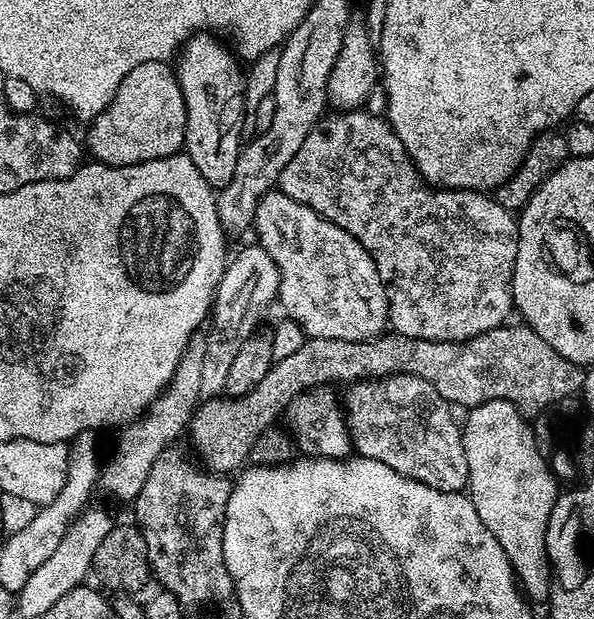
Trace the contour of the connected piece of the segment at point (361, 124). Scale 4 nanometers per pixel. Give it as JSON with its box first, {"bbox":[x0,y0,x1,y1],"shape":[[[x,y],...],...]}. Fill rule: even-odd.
{"bbox":[278,110,517,341],"shape":[[[365,110],[333,111],[325,115],[306,134],[306,142],[298,149],[298,154],[286,162],[286,170],[282,170],[278,181],[278,188],[285,192],[296,202],[304,203],[311,210],[317,212],[322,218],[336,223],[352,234],[373,256],[377,264],[378,274],[384,283],[389,298],[388,323],[391,331],[399,336],[413,336],[414,338],[426,338],[427,341],[468,341],[486,330],[494,330],[500,327],[513,315],[512,303],[512,271],[514,270],[514,258],[516,257],[516,226],[517,217],[507,212],[491,195],[475,191],[470,188],[438,188],[429,186],[420,173],[416,171],[415,164],[408,159],[408,152],[402,146],[398,134],[388,123],[384,116],[375,116]]]}

